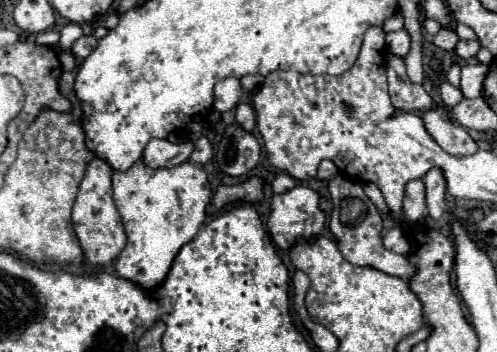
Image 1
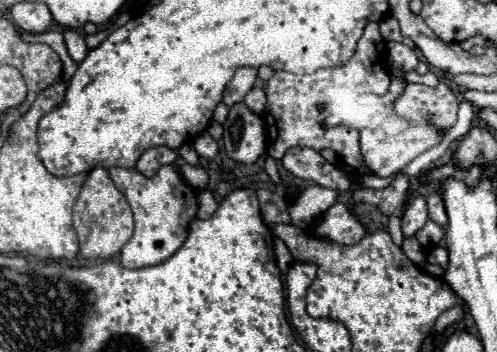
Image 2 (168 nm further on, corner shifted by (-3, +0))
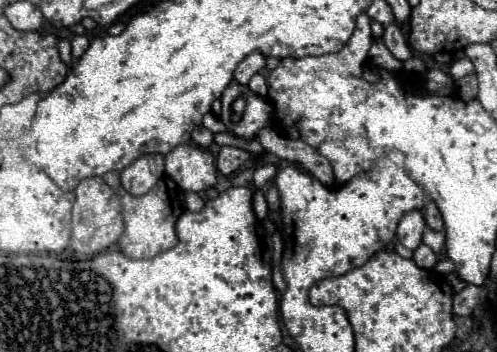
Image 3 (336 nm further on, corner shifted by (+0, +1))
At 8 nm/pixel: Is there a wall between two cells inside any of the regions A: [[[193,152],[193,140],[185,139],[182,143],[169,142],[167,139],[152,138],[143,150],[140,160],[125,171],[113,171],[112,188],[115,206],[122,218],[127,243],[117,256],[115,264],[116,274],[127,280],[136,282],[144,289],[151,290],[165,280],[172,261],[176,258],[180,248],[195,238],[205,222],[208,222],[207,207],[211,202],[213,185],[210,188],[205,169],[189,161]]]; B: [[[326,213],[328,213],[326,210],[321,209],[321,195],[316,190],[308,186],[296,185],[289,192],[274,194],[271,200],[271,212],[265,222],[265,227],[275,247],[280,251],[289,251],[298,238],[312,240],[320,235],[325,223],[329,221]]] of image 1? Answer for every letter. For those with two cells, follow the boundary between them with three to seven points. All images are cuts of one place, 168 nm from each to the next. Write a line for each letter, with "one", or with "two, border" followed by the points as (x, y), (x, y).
A: two, border (141, 158), (148, 166), (154, 168), (167, 167), (188, 161)
B: one

